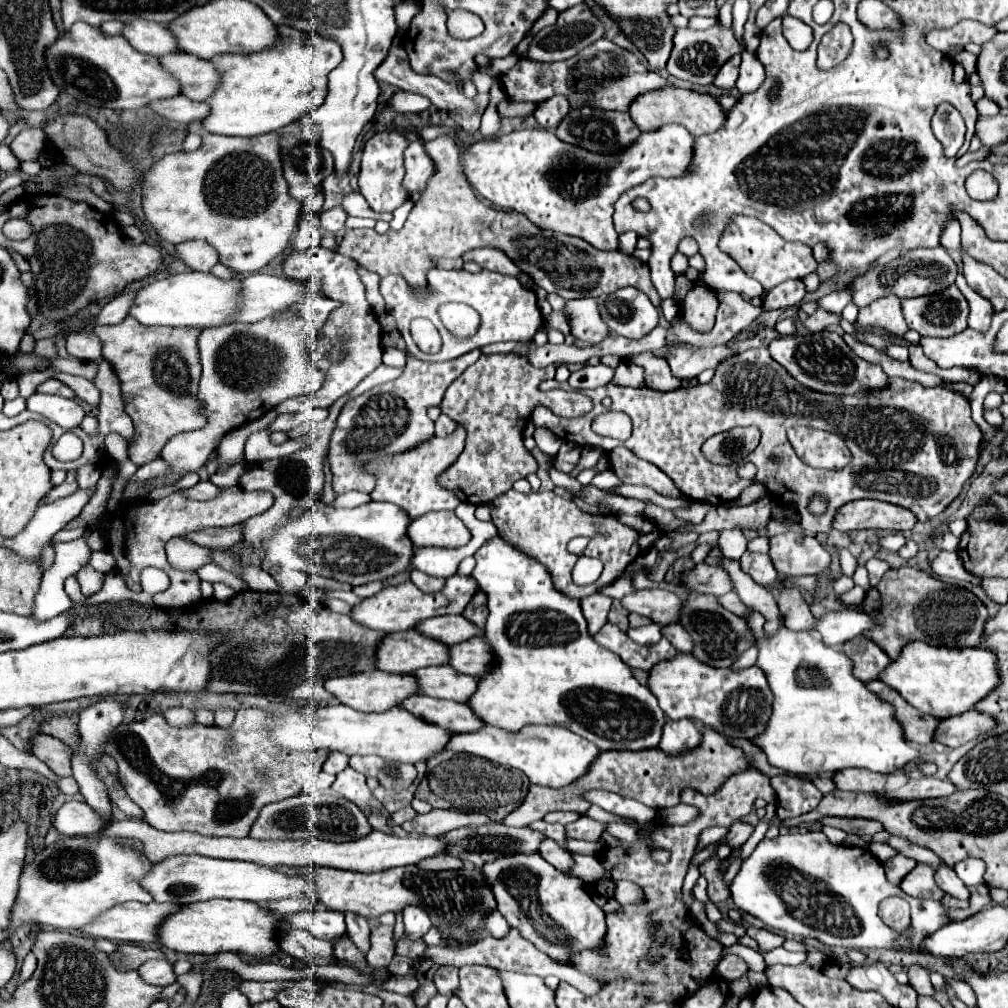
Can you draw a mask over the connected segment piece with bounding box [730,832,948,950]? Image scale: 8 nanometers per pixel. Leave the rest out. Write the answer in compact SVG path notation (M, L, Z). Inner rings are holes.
M786 832L780 834L778 838L764 838L754 852L742 862L740 872L730 884L730 896L738 910L748 912L756 918L760 918L766 926L774 930L782 930L794 936L802 938L816 938L822 944L830 948L896 948L894 938L896 934L880 920L878 916L878 902L882 902L888 896L900 896L910 902L912 908L912 942L910 948L918 950L918 944L924 936L930 936L936 932L940 926L948 924L946 918L946 908L940 902L934 900L920 900L904 894L898 886L890 884L880 860L872 856L864 848L854 848L854 846L836 846L832 844L824 832Z

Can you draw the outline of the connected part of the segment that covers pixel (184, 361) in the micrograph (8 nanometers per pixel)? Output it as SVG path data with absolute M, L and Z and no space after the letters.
M128 316L116 326L98 326L94 332L102 342L102 356L120 378L122 400L134 422L134 442L128 446L128 458L136 466L154 460L172 436L206 426L206 416L196 396L202 372L196 344L198 328L142 326Z

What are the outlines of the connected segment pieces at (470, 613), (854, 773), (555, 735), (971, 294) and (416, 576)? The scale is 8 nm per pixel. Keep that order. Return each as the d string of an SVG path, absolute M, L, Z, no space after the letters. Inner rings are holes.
M476 592L474 598L470 600L470 604L466 606L466 610L462 612L462 616L470 622L476 622L476 626L484 626L486 616L488 616L488 608L486 608L486 594L484 592Z
M846 768L838 770L832 776L832 782L838 790L854 790L854 792L882 792L886 774L878 774L862 768Z
M482 726L482 730L476 732L454 734L454 738L450 738L450 742L446 744L446 750L474 754L494 764L522 770L532 780L532 784L550 788L566 786L578 776L586 774L588 764L600 754L600 750L592 742L578 738L578 734L562 726L524 726L518 732L508 732L496 726Z
M958 272L958 278L956 278L956 286L962 290L962 294L966 296L968 304L970 304L970 318L968 318L968 326L970 328L976 328L976 330L986 330L990 326L990 318L994 314L992 310L992 304L982 298L980 294L976 294L964 280L964 274Z
M412 570L412 582L422 590L422 592L438 592L442 586L444 586L444 578L434 578L434 576L428 576L424 572L418 572L418 570Z

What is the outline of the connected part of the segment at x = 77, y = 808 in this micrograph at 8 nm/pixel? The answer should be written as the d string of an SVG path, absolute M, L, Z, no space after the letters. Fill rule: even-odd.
M70 800L60 806L54 818L54 828L62 836L86 836L104 828L100 816L80 800Z

